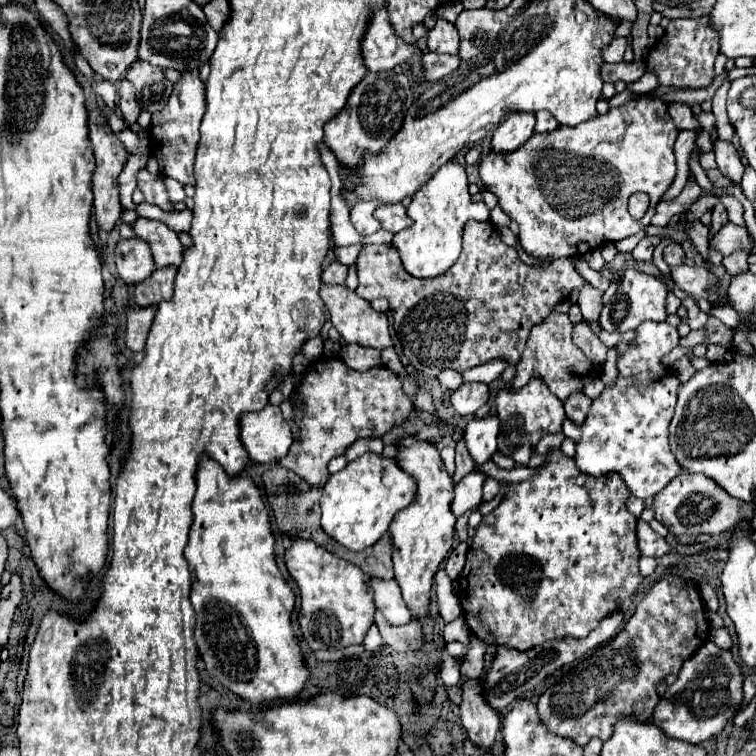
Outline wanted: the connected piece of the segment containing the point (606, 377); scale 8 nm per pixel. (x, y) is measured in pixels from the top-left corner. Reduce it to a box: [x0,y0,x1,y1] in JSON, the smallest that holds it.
[602,347,618,385]

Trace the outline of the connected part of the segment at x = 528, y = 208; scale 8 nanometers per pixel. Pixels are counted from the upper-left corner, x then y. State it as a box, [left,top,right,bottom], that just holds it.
[480,97,678,263]

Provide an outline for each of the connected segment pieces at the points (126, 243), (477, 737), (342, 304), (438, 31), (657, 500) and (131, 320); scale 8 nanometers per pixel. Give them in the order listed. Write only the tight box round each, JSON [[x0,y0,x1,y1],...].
[[116,237,156,285],[460,681,500,751],[320,285,392,349],[426,19,460,55],[652,471,754,535],[126,307,154,351]]

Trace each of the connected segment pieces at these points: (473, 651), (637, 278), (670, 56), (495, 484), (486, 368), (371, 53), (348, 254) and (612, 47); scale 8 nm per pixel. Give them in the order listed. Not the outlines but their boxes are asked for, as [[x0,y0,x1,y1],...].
[[458,637,486,685],[602,269,666,333],[646,17,718,87],[484,477,502,501],[464,361,504,383],[362,9,422,79],[332,243,360,265],[602,37,628,63]]

